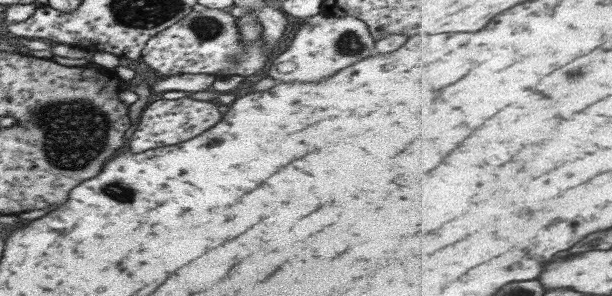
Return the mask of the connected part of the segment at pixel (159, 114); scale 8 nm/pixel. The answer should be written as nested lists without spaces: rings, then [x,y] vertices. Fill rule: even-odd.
[[[182,97],[176,100],[158,99],[146,103],[139,115],[139,122],[135,131],[129,138],[129,151],[132,153],[143,152],[160,146],[171,146],[178,142],[185,142],[193,136],[205,132],[213,124],[221,120],[221,113],[217,109],[216,101],[201,101],[190,97]]]

